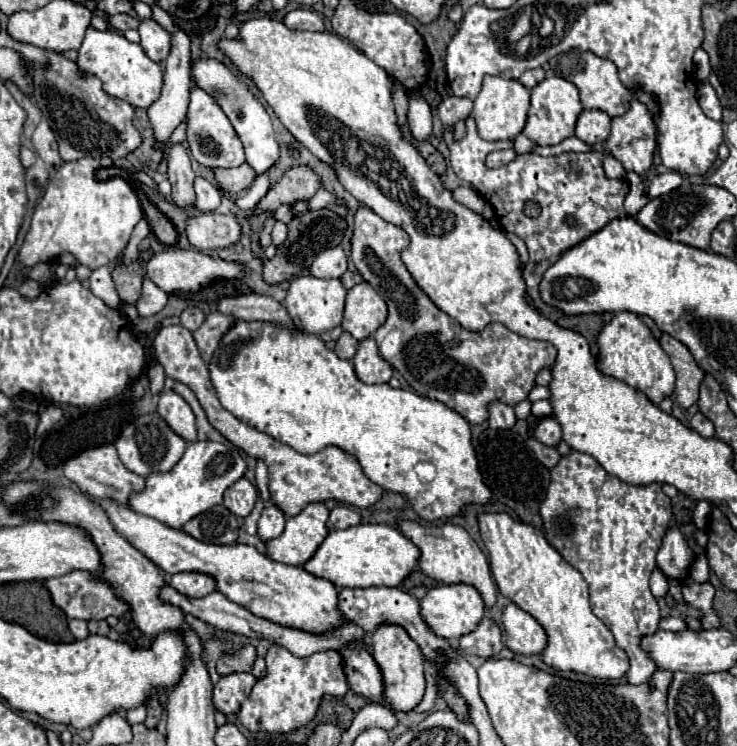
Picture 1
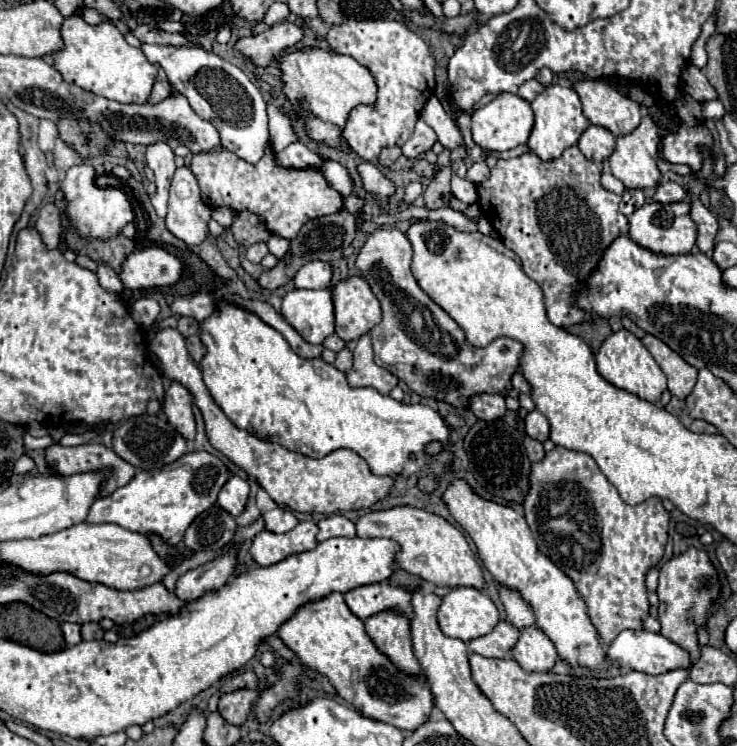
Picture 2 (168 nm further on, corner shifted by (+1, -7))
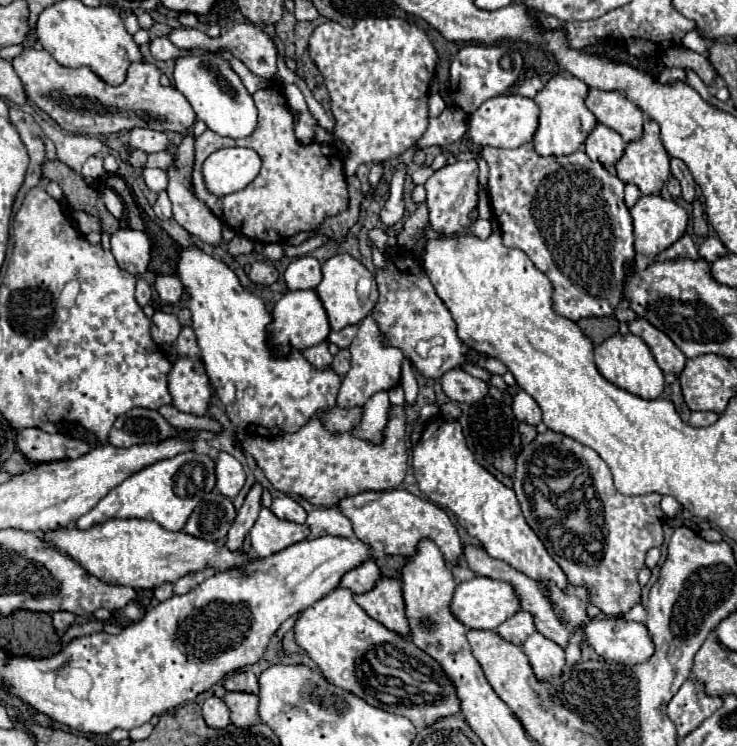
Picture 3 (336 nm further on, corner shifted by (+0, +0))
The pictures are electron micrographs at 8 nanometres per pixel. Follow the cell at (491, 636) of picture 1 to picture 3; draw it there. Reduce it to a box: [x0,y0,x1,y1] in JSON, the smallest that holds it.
[496,610,536,644]

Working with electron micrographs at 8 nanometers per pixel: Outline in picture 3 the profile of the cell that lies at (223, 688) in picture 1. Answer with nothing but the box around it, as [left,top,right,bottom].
[224,692,258,728]

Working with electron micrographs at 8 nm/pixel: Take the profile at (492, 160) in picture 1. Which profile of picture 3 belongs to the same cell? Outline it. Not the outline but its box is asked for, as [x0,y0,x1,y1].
[424,160,478,236]

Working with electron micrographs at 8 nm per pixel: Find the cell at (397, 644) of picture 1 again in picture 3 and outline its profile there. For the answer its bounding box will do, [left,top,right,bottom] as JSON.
[354,578,408,636]

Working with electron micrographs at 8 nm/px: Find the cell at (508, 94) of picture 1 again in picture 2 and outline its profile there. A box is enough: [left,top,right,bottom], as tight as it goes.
[473,93,533,151]

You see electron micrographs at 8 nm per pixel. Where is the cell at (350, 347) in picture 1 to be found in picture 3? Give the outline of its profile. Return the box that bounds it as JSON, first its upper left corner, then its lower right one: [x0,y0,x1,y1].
[332,350,350,376]

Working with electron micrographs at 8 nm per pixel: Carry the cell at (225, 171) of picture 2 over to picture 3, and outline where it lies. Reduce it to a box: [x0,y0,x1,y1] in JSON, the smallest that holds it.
[192,86,348,244]

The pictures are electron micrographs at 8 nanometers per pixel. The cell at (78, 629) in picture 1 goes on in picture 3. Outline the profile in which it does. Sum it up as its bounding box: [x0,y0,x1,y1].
[52,612,74,632]

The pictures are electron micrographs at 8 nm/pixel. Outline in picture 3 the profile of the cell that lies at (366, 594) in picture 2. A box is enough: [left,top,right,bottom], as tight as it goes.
[340,558,380,594]

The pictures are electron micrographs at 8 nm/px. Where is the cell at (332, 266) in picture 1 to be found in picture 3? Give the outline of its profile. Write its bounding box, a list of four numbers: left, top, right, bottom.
[284,256,322,290]

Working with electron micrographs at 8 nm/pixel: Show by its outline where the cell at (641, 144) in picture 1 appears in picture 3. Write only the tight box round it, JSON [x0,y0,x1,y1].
[616,118,670,196]

